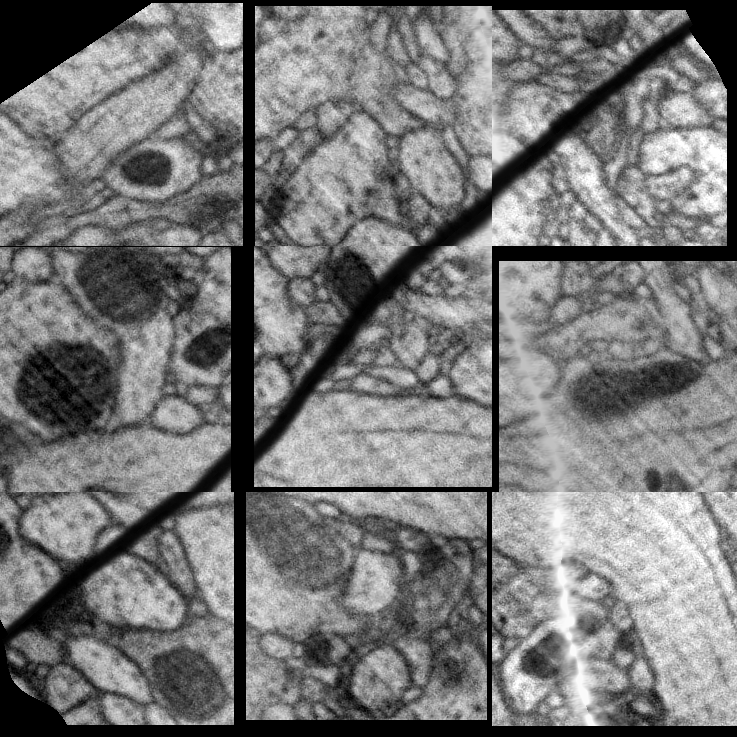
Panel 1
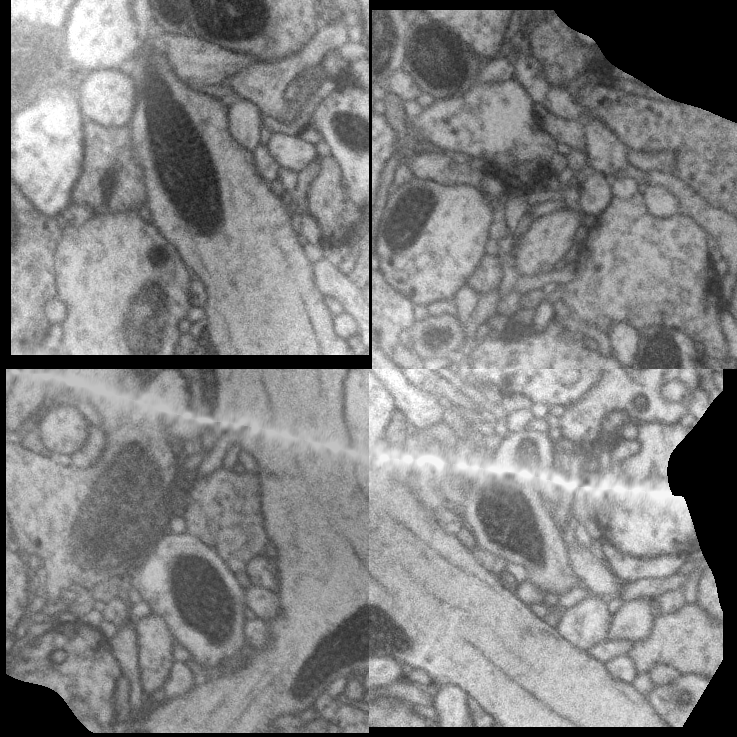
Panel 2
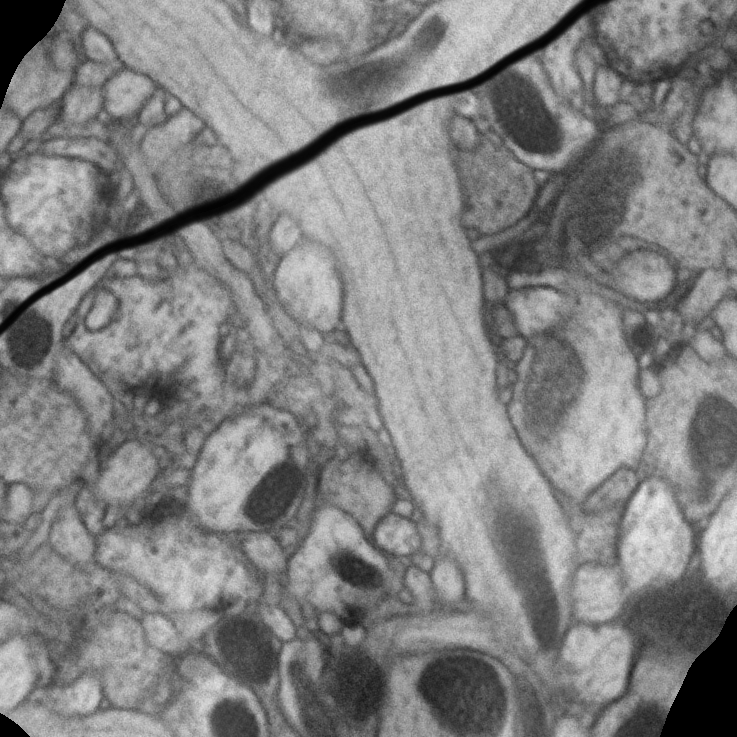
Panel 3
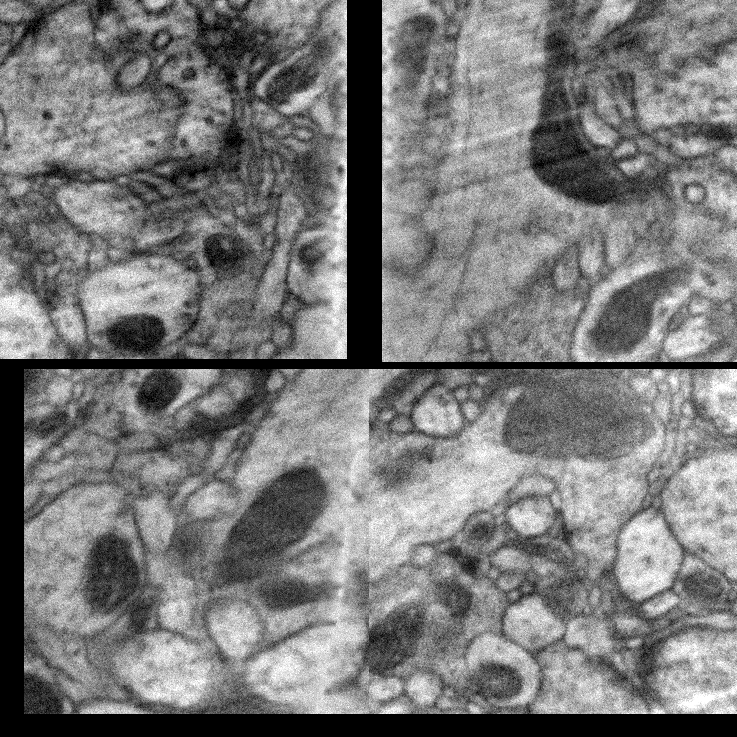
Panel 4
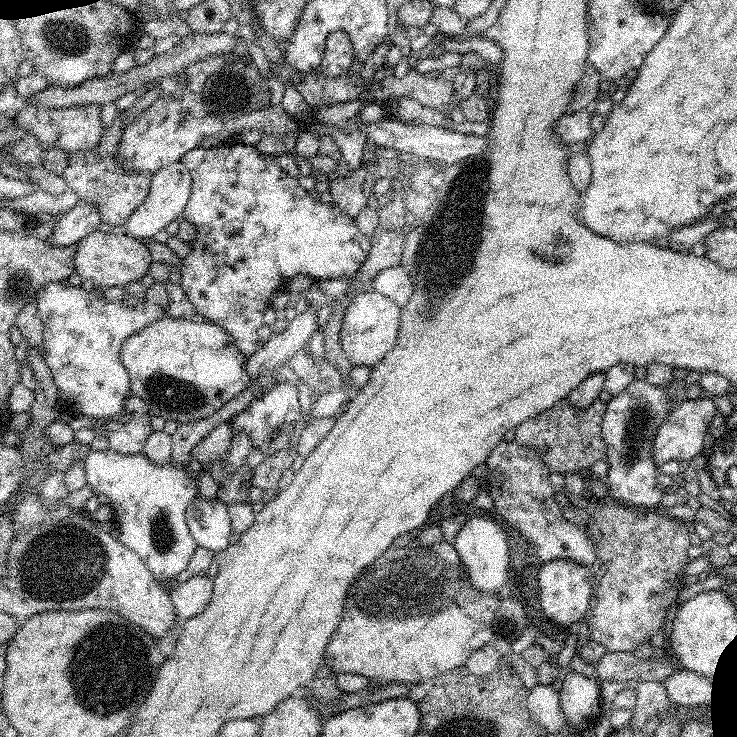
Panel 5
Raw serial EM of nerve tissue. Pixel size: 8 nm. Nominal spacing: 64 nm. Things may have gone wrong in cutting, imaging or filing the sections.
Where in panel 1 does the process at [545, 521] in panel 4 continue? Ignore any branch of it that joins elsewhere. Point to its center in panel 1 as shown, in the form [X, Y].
[382, 677]

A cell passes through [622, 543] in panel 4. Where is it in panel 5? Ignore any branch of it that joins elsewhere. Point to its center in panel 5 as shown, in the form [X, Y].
[709, 636]

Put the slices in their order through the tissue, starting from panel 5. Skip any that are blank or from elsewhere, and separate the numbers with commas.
5, 1, 3, 2, 4

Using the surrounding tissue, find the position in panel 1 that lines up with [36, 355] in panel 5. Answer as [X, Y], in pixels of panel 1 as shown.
[304, 149]

